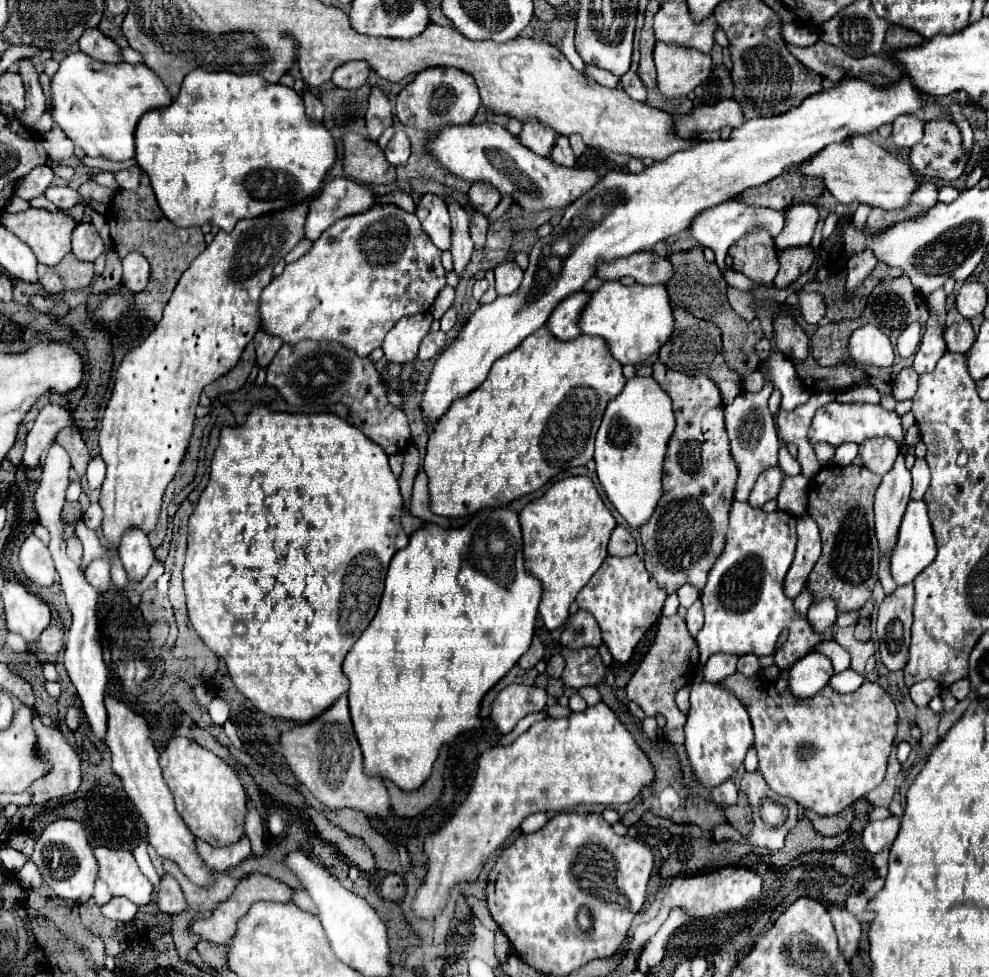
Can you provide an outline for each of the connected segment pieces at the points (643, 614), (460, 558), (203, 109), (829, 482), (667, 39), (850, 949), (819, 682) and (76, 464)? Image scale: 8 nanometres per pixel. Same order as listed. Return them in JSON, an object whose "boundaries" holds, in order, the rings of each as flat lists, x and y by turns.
{"boundaries":[[[639,555,631,557,607,557,599,571,589,579,589,583,579,591,577,605,579,609,591,613,603,635,603,643,609,647,613,661,625,663,631,659,635,645,641,637,657,623,667,593,657,587,655,579,645,571,643,559]],[[499,505,499,507,483,507,479,509,465,525,443,529,433,523,425,523,417,531,409,535,409,543,405,549,397,551,391,559,383,599,379,603,377,615,373,617,371,625,363,631,363,635,357,639,357,643,351,647,343,661,343,671,351,681,349,687,349,709,353,727,363,751,363,765,369,775,379,775,389,781,393,781,397,787,405,791,419,789,423,781,429,777,433,761,437,759,439,747,443,743,451,743,461,731,469,731,479,727,479,703,483,695,517,663,517,659,529,649,533,631,535,631,535,619,537,619,537,607,541,603,541,583,537,577,525,571,525,559,523,559,523,541,521,541,521,525,517,513,511,509,511,505]],[[191,71,183,79,181,91,171,101,171,105,151,109,139,119,137,129,135,129,135,159,137,159,137,165,147,173,163,215,175,227,203,227,207,223,211,227,231,231,239,219,259,217,263,213,299,203,299,201,307,199,309,195,313,195,319,189,323,177,327,175,327,171,331,169,331,165,335,161,335,143,333,143,331,133,323,125,315,125,311,119,307,119,301,95,297,95,289,87,285,87,281,83,269,83,257,75,233,75,227,71]],[[859,465,823,467,809,485,807,513,819,525,823,551,813,571,807,577,805,589,813,593,813,601,831,597,843,613,859,611,873,593,877,583,879,545,875,537,873,495,879,487,879,477]],[[665,1,655,13,655,39,667,45,679,45,709,53,713,47,713,31,717,21,709,17,703,23,693,23,685,1]],[[831,907,829,909,835,933,837,933,837,941,839,941,839,949,845,957,845,961,851,961,853,955,859,949,859,939,861,939,861,925,859,921,843,907]],[[809,653,797,659,791,667,779,669,777,679,787,673,787,687,799,699,809,699,827,685,833,675,831,661,821,653]],[[65,427,57,433,55,441,69,453,73,469,79,475,85,475,85,467,87,467,87,461,91,459,91,455,89,455,89,451,87,451,87,447,79,435,79,429,77,427]]]}

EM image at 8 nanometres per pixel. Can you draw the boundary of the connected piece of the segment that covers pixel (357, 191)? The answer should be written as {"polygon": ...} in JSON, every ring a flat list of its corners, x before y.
{"polygon":[[329,179,325,183,323,193,309,207,305,237,315,241,323,231,327,231,335,219,367,213,373,205,377,205,377,193,369,185,353,183,351,179]]}

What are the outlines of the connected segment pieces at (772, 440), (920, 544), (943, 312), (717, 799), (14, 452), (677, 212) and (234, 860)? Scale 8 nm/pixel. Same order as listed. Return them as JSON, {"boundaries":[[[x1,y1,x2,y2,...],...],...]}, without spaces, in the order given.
{"boundaries":[[[763,385,759,393,739,393,731,405,725,405,725,425,731,439,731,455,739,467,739,481,735,487,735,499,747,501,761,471,777,465,779,437,775,429,775,419,767,409,767,399,771,395,771,385]],[[909,501,895,549,891,551,891,575,897,585,911,583,937,555,935,537,923,501]],[[939,289,935,293,929,295,929,305,931,311,935,311,935,315,929,315,929,321,925,323,925,333,923,339,919,343,919,351,915,353,915,361,913,361,913,369,921,375,927,371,933,371,937,361,943,357,943,353,947,351,945,341,943,341,943,329,947,323,947,307,945,307,945,291]],[[725,781,723,785,715,787,711,791,711,801,717,805,717,807,729,807,729,805,735,805,737,803,737,789,733,785,733,781]],[[23,421,23,425,19,427,17,441,15,441,15,445,11,447,11,451,7,453,7,459,9,459,13,465,19,465,21,459,23,459,23,451,25,451,25,433,27,433,27,427,25,427,25,421]],[[903,75,895,85,887,87,877,87,855,77,843,77,843,81,839,81,835,87,823,89,821,93,807,97,799,107,791,107,787,113,745,121,745,125,731,131,731,137,727,141,713,139,693,149,677,151,669,159,649,165,643,173,607,173,599,181,599,185,595,185,591,191,587,191,583,197,579,197,565,209,559,225,555,225,547,237,535,243,535,247,529,253,529,267,525,269,521,287,513,295,497,297,489,305,479,305,479,309,469,317,463,335,455,339,451,347,447,347,439,355,421,399,423,417,439,421,439,417,449,409,449,405,457,397,463,397,469,391,477,389,479,383,485,381,493,361,513,351,525,337,543,327,563,299,577,291,583,291,585,283,597,275,597,265,601,261,615,261,619,257,629,257,633,253,647,251,659,241,689,229,691,221,699,213,733,199,749,187,757,187,779,177,787,165,813,157,829,143,841,143,857,135,867,135,883,123,893,123,897,115,917,113,921,109,925,109,923,93,911,83,911,77,907,75]],[[241,837,235,845,227,845,223,849,215,849,201,839,195,839,195,847,201,861,209,869,217,869,217,871,227,871,229,867,237,865,251,853,251,843,247,837]]]}

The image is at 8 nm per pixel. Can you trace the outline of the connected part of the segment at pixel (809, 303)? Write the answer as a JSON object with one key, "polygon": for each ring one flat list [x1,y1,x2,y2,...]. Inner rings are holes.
{"polygon":[[801,293,799,295,801,313,803,319,809,325,819,325,819,321,825,317,825,299,821,293]]}

